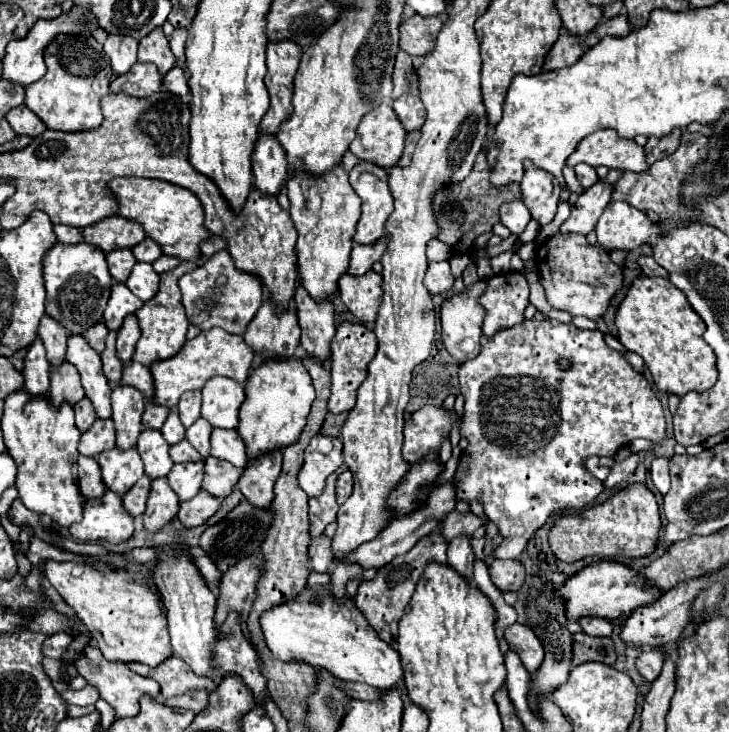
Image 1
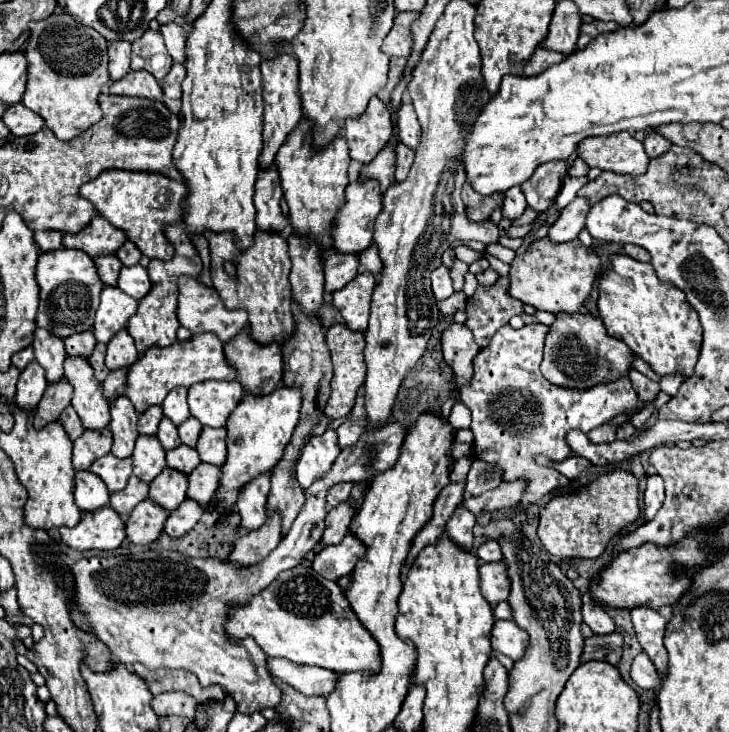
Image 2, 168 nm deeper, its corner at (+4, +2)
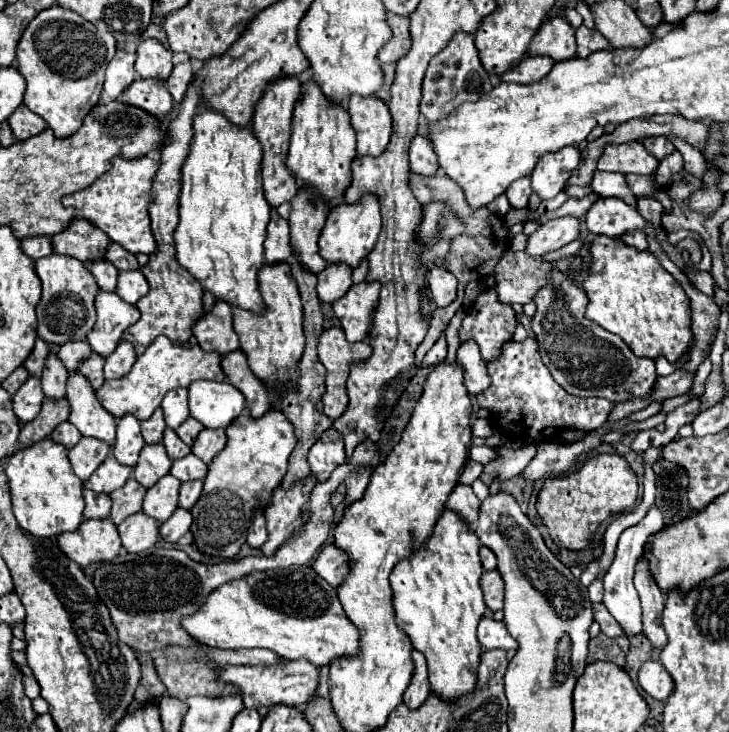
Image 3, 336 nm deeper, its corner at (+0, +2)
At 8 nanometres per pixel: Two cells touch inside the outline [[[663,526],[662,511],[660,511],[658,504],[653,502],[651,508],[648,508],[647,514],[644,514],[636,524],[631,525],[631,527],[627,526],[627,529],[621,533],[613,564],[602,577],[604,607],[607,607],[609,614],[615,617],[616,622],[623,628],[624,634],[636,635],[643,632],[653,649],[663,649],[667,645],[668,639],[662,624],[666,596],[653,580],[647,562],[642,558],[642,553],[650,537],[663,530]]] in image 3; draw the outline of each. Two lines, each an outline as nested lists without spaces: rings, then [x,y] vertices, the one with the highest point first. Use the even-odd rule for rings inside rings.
[[[652,503],[651,508],[648,508],[647,514],[644,514],[636,524],[627,526],[623,533],[619,536],[616,555],[608,568],[602,582],[604,583],[604,597],[602,602],[604,607],[607,607],[609,614],[615,617],[616,622],[623,628],[623,632],[626,635],[636,635],[642,632],[642,608],[640,604],[640,597],[635,590],[635,584],[633,582],[635,576],[635,564],[642,558],[645,545],[650,540],[650,537],[663,530],[664,517],[662,511],[660,511],[658,504]]]
[[[639,558],[639,561],[635,564],[633,582],[640,597],[644,637],[648,639],[653,649],[663,649],[668,640],[662,624],[666,596],[657,587],[657,583],[649,572],[647,562],[643,558]]]

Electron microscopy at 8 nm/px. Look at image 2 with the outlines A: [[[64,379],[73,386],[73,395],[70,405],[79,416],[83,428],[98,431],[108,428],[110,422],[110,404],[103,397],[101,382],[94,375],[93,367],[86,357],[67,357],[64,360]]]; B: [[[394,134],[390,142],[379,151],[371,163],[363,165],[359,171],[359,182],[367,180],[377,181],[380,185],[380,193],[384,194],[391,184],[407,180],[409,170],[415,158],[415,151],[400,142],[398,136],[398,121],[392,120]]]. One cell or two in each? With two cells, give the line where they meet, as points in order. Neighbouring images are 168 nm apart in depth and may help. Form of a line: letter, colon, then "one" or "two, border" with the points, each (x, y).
A: one
B: two, border (399, 141), (394, 148), (394, 176), (396, 181)

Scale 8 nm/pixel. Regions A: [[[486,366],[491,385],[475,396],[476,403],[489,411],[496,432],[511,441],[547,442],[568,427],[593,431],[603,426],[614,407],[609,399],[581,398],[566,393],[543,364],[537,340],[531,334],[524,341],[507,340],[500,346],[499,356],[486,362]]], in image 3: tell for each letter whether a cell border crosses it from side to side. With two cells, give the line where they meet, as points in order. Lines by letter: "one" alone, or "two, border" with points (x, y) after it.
A: one

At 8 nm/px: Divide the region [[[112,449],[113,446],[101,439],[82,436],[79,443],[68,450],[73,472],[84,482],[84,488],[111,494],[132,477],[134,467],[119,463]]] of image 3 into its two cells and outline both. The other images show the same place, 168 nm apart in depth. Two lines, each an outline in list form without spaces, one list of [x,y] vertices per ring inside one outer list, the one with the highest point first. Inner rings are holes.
[[[82,436],[75,447],[68,450],[73,472],[80,481],[86,482],[97,467],[112,454],[113,446],[96,437]]]
[[[110,454],[84,482],[84,488],[111,494],[125,485],[127,479],[132,477],[133,469],[134,467],[122,465]]]

